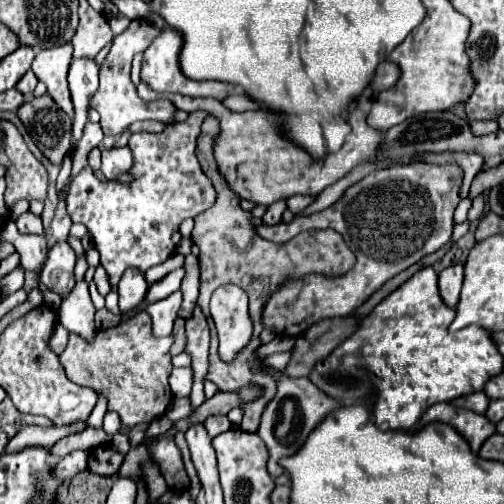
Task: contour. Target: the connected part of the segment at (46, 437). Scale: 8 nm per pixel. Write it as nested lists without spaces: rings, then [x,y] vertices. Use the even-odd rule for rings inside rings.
[[[72,424],[72,426],[22,426],[22,430],[18,430],[18,434],[14,438],[10,438],[8,446],[6,446],[6,454],[12,452],[20,452],[24,448],[30,446],[38,446],[38,448],[50,448],[54,442],[58,442],[62,436],[68,436],[72,432],[78,432],[86,428],[86,424]]]

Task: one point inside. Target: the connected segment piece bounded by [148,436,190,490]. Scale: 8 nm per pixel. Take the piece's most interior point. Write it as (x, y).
(167, 455)

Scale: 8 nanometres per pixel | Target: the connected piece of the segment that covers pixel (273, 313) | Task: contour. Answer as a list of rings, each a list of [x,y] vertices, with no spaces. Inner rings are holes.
[[[418,162],[392,166],[368,174],[344,192],[348,194],[346,226],[344,198],[314,216],[296,216],[290,224],[258,224],[254,230],[270,242],[288,242],[304,230],[330,226],[344,236],[344,242],[356,254],[356,264],[346,272],[346,278],[308,274],[278,286],[262,310],[264,328],[276,328],[278,332],[284,332],[284,336],[298,336],[322,318],[346,316],[362,306],[386,280],[444,246],[454,232],[454,210],[460,202],[462,178],[464,172],[456,164],[436,166]]]

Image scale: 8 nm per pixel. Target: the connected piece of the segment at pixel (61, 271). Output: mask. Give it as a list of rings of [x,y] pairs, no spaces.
[[[56,242],[50,252],[46,266],[42,270],[42,282],[60,296],[68,296],[74,288],[74,264],[76,256],[68,242]]]

